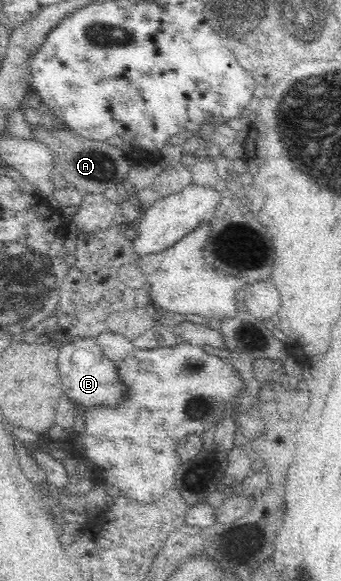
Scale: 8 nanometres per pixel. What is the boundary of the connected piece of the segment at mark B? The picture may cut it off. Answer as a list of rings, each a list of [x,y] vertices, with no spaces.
[[[71,339],[61,345],[57,357],[64,394],[83,411],[96,406],[117,406],[125,398],[127,387],[119,378],[116,361],[104,355],[96,339]]]

